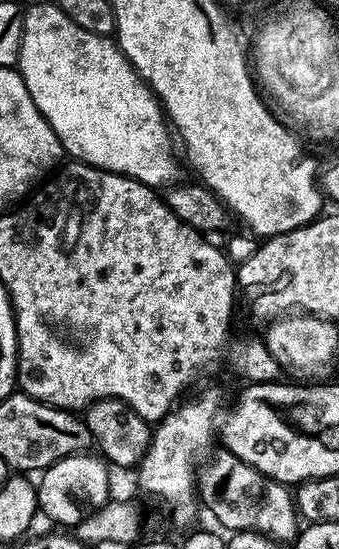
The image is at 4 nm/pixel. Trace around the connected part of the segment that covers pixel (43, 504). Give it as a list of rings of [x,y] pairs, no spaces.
[[[78,454],[64,457],[42,471],[36,481],[37,507],[42,517],[54,520],[57,524],[76,526],[93,512],[109,503],[109,472],[111,468],[100,455]]]

